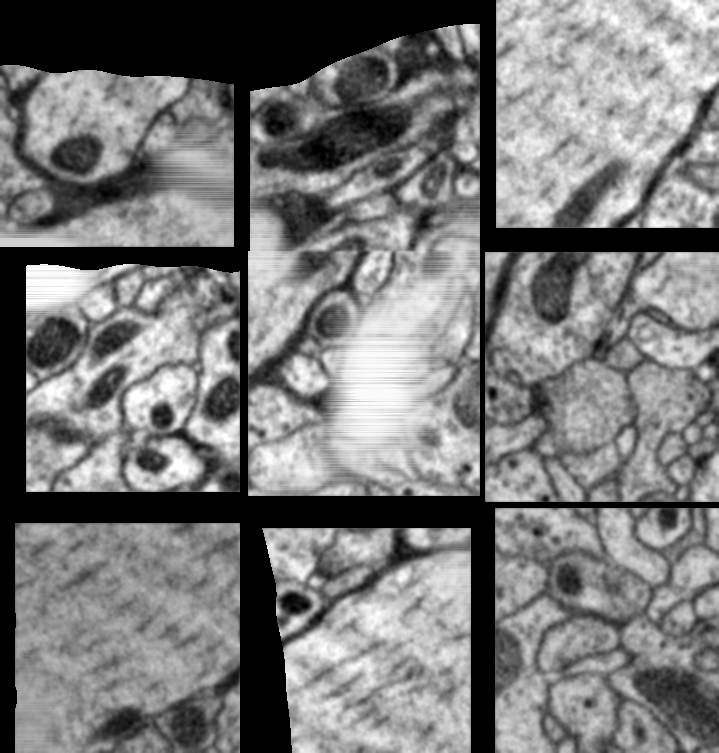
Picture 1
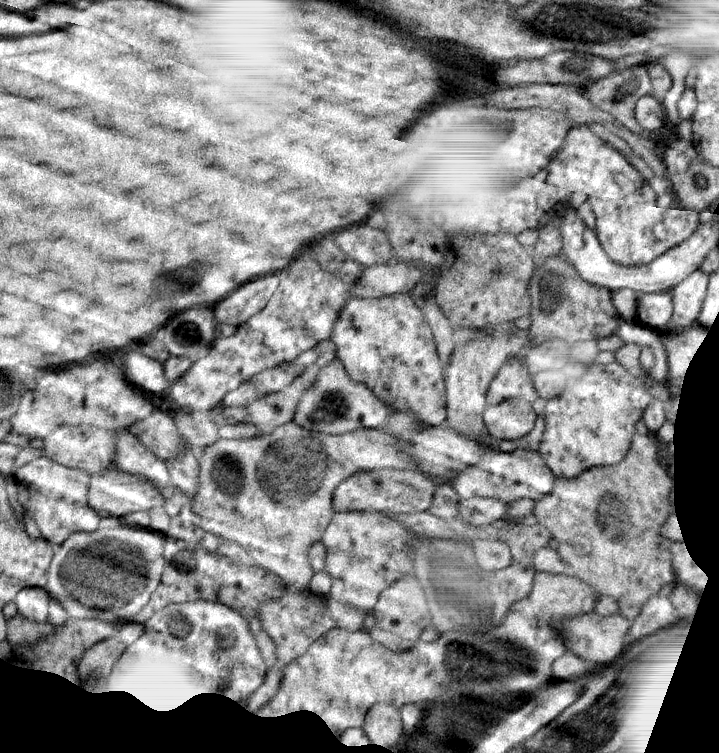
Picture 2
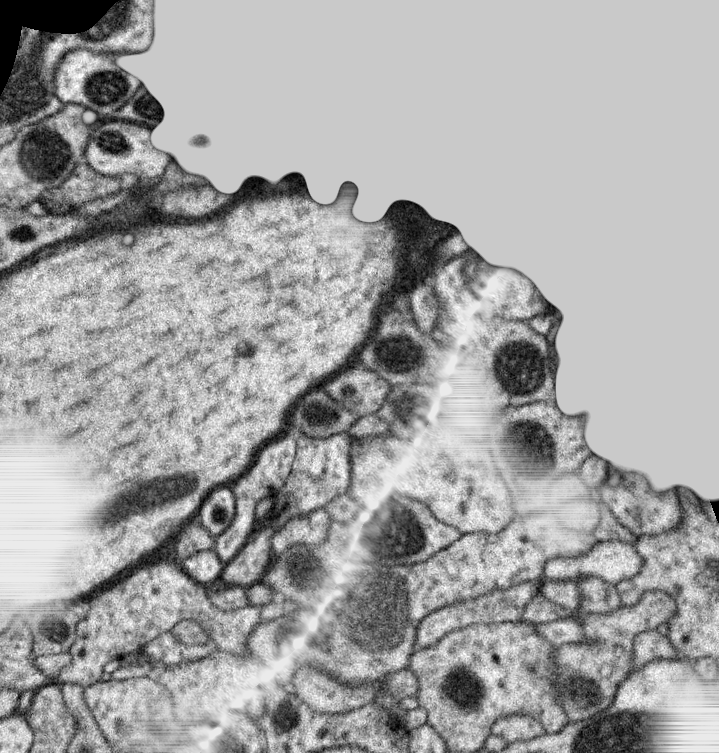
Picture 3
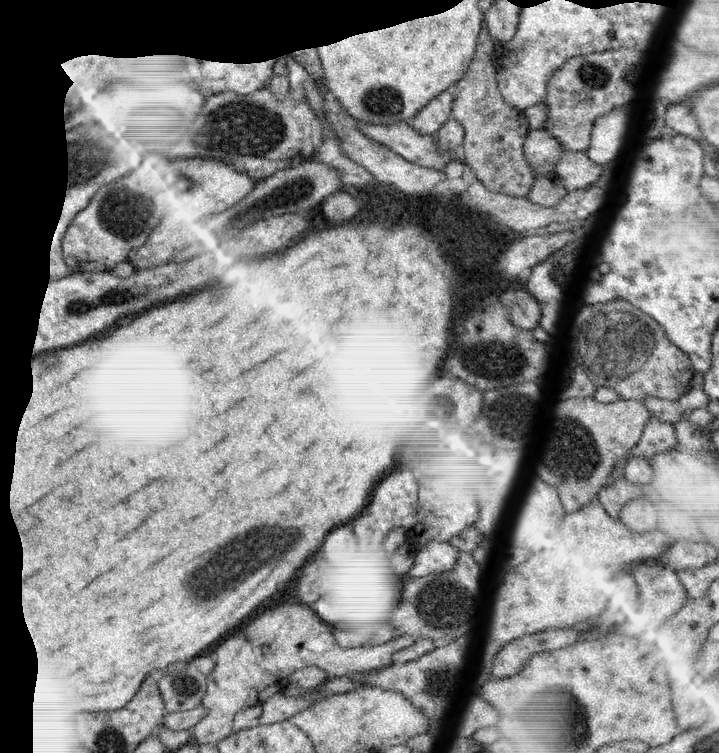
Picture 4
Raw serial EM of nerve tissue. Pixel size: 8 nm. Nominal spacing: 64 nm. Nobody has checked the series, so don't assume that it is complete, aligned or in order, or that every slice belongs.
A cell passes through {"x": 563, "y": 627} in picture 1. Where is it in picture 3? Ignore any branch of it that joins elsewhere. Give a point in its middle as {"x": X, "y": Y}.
{"x": 507, "y": 606}

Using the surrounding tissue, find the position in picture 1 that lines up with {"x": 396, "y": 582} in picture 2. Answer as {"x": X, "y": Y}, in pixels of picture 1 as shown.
{"x": 630, "y": 722}

